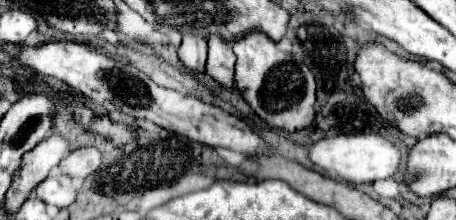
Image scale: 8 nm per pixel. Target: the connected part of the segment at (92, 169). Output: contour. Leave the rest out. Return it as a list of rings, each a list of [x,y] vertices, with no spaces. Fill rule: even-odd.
[[[86,145],[86,147],[80,147],[76,151],[72,151],[62,163],[62,171],[72,175],[72,177],[78,177],[78,179],[86,179],[88,175],[96,173],[102,165],[102,151],[94,145]]]

